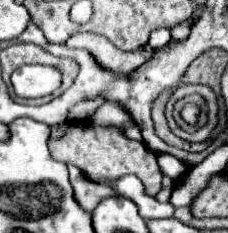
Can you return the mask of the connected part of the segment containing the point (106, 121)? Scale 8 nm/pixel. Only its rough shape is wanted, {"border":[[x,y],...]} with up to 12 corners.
{"border":[[117,101],[103,103],[91,117],[95,125],[121,127],[127,137],[141,139],[133,117]]}

